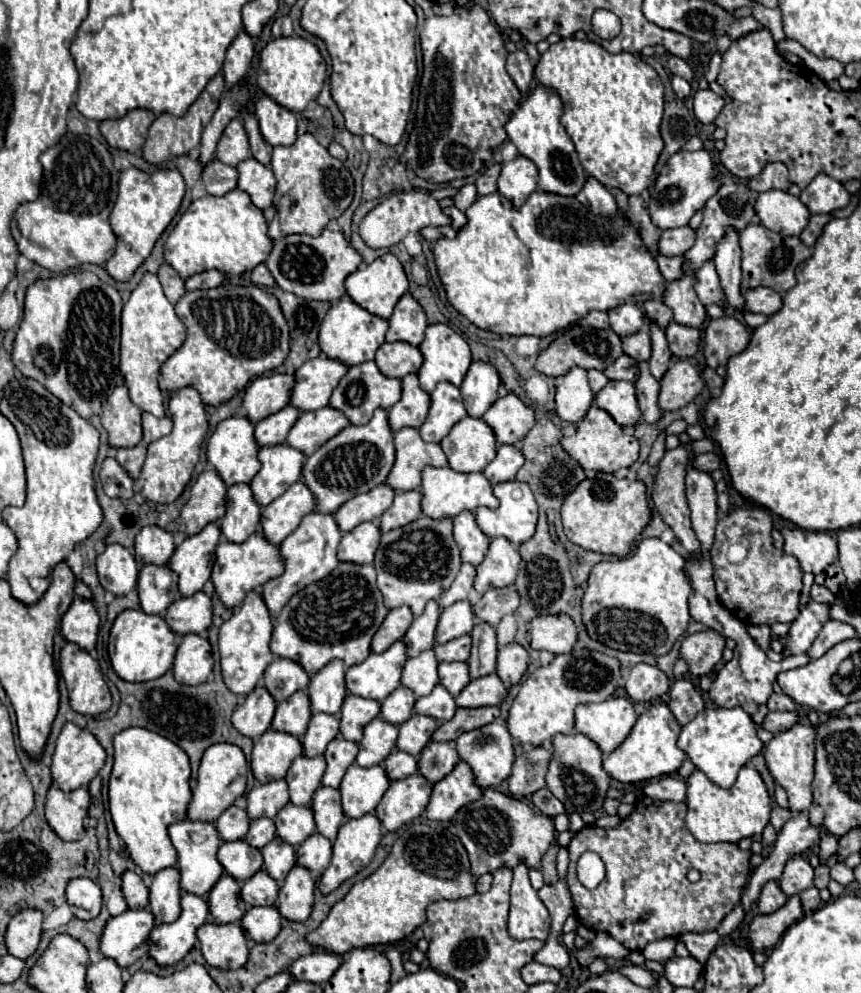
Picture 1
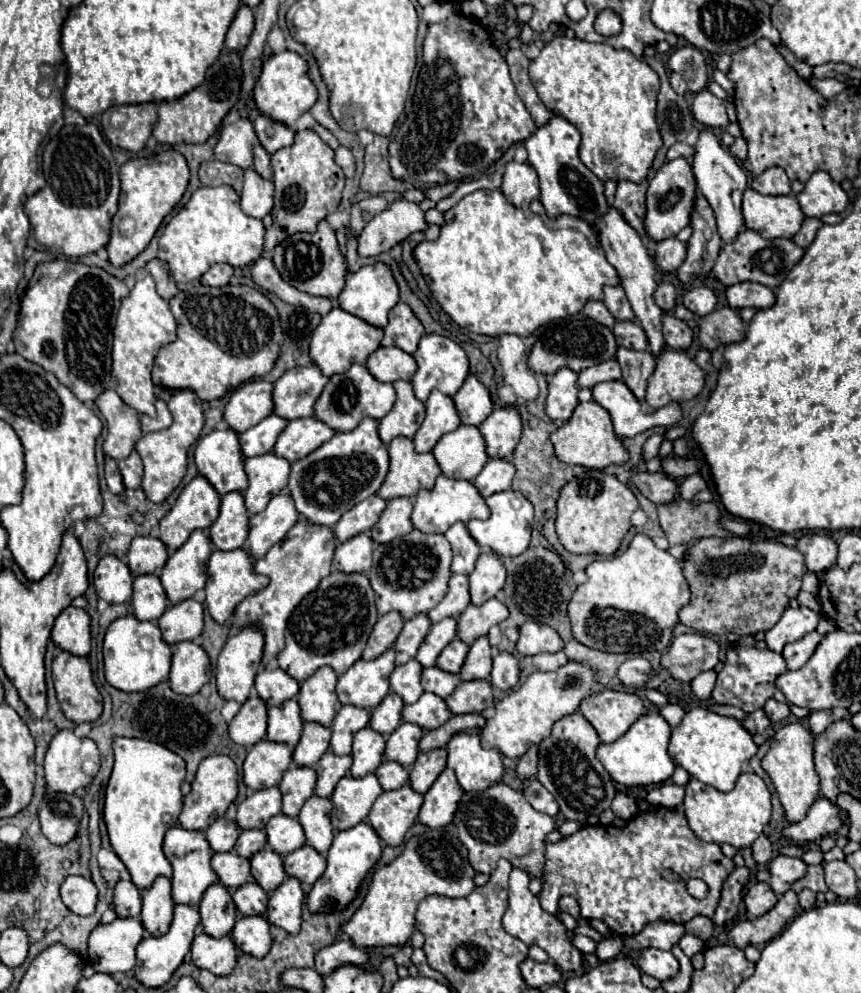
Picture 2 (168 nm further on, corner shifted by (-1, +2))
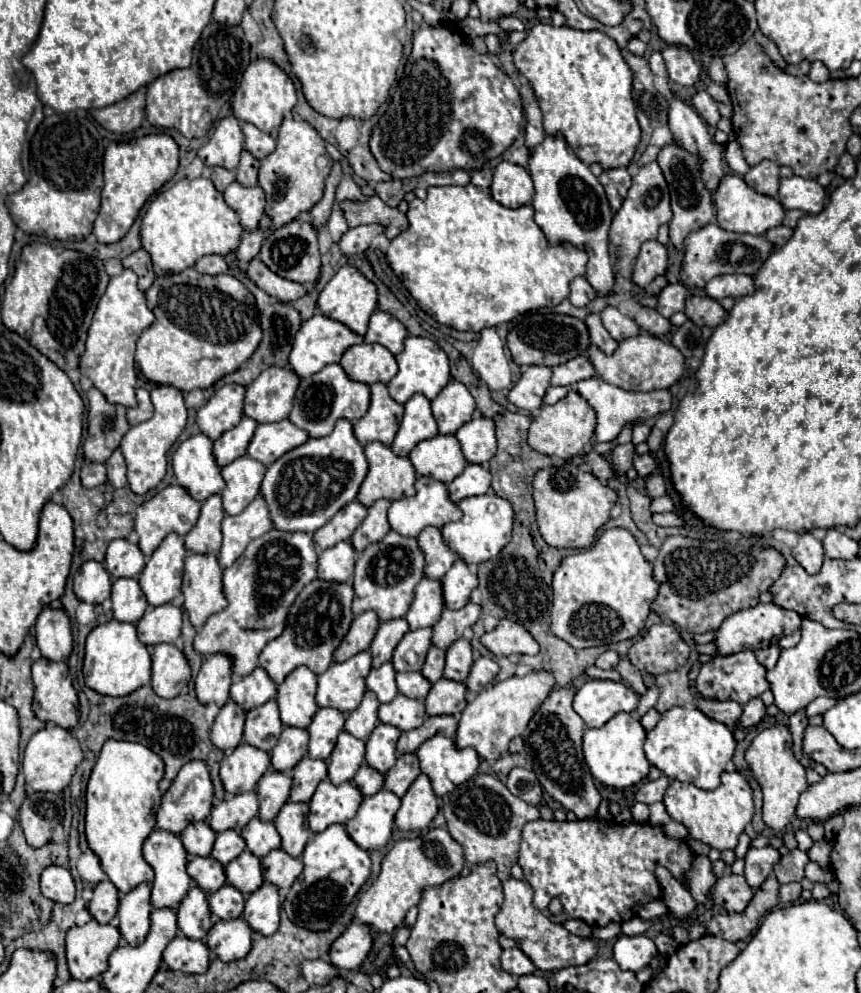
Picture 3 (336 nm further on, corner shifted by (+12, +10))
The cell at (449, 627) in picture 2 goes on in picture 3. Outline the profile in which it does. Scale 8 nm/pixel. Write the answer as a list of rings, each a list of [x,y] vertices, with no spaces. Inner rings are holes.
[[[432,628],[410,630],[398,642],[392,654],[392,666],[396,672],[418,672],[424,664],[426,652],[432,646]]]

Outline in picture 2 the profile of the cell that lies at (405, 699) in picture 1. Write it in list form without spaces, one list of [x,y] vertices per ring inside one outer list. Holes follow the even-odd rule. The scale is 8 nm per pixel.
[[[389,692],[383,702],[371,710],[371,722],[369,726],[383,736],[389,736],[399,724],[401,724],[401,710],[403,710],[403,700],[395,696],[395,692]]]

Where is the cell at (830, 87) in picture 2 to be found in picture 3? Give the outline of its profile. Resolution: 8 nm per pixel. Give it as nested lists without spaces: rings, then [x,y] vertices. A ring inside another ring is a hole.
[[[812,62],[808,78],[814,80],[814,82],[826,82],[830,78],[830,70],[822,62]]]

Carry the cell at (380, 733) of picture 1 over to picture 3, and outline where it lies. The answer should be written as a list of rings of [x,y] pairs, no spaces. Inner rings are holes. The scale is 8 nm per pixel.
[[[340,732],[338,742],[330,754],[328,762],[328,778],[332,784],[344,784],[346,780],[352,780],[358,768],[364,762],[364,742],[354,738],[348,732]]]

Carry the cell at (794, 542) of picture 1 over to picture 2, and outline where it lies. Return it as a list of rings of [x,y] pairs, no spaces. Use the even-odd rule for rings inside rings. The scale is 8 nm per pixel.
[[[803,534],[797,540],[797,550],[805,556],[805,568],[821,574],[837,560],[837,544],[829,534]]]

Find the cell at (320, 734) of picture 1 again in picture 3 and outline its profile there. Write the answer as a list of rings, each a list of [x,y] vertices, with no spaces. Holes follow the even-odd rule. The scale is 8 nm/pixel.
[[[286,726],[278,738],[278,744],[270,752],[270,764],[278,772],[290,774],[292,768],[306,756],[308,732],[302,728]]]

